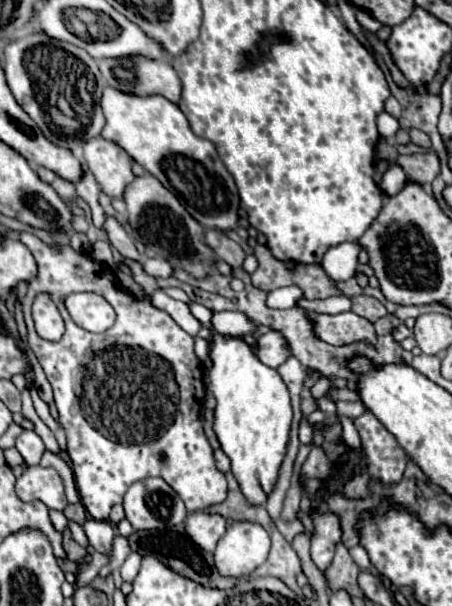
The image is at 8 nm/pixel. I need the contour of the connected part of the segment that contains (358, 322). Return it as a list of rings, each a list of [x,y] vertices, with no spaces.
[[[305,309],[305,313],[313,325],[315,335],[321,341],[327,341],[337,347],[357,343],[357,341],[365,341],[369,345],[377,343],[377,333],[373,329],[373,323],[367,321],[365,317],[359,317],[353,311],[325,315],[325,313],[315,313],[315,311]]]

